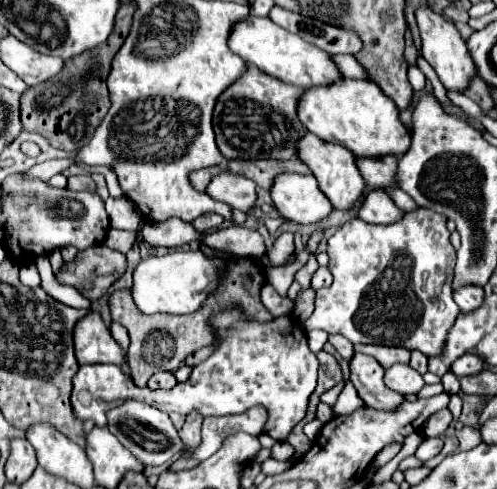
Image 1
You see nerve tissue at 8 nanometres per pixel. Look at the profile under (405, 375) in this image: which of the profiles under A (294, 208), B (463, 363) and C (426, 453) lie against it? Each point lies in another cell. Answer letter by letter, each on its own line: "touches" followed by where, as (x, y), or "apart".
A: apart
B: apart
C: apart

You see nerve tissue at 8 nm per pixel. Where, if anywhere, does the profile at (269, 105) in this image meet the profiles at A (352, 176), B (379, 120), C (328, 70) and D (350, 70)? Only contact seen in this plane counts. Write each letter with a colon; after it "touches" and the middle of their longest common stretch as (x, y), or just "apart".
A: touches (298, 143)
B: touches (297, 113)
C: touches (276, 78)
D: apart

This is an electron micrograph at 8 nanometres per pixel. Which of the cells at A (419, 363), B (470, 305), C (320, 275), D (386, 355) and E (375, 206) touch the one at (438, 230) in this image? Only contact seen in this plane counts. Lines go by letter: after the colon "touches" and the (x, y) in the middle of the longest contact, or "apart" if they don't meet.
A: touches (420, 352)
B: touches (455, 302)
C: touches (331, 282)
D: touches (384, 344)
E: touches (380, 223)

